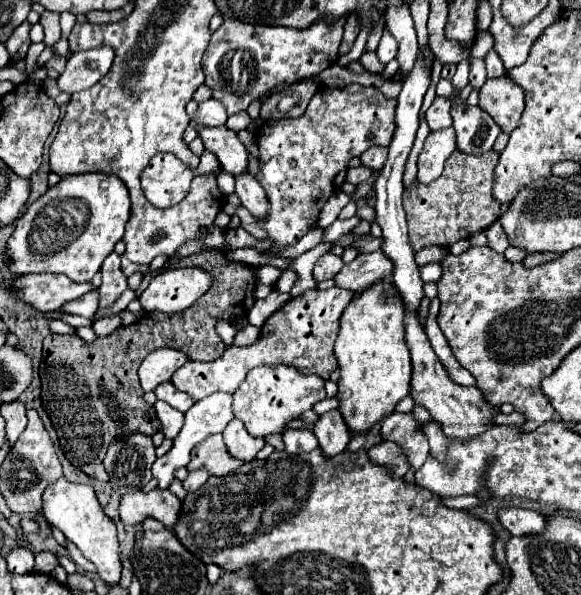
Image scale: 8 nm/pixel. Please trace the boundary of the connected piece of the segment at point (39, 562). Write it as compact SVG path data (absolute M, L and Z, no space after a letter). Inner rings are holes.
M36 552L34 558L36 558L36 564L34 564L36 572L50 574L58 566L58 558L52 552Z

